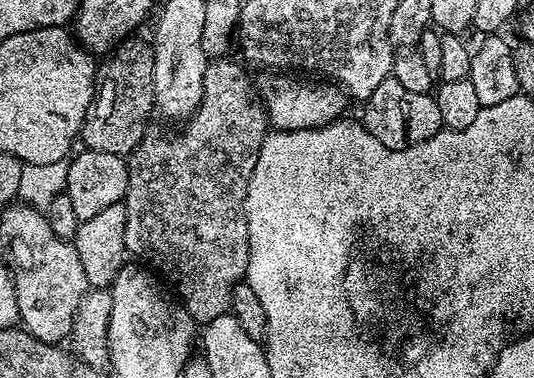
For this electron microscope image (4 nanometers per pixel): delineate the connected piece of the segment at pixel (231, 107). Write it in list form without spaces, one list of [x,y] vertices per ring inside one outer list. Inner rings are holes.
[[[226,57],[223,59],[218,59],[216,61],[210,62],[209,68],[205,70],[205,84],[203,85],[203,97],[201,98],[201,103],[197,106],[196,113],[187,120],[184,124],[185,127],[182,129],[178,135],[153,135],[154,133],[146,134],[145,140],[140,143],[140,145],[133,151],[132,155],[128,156],[127,162],[129,165],[129,188],[125,194],[123,200],[125,208],[127,209],[127,233],[125,234],[125,249],[130,256],[133,255],[134,260],[140,261],[144,266],[152,269],[172,290],[175,292],[177,299],[180,300],[182,306],[185,307],[187,313],[190,314],[192,319],[197,325],[204,325],[215,321],[215,317],[220,315],[230,314],[231,308],[233,306],[233,292],[237,289],[237,284],[242,282],[249,274],[249,226],[247,225],[247,213],[245,212],[245,206],[247,205],[247,189],[249,188],[249,182],[251,181],[251,173],[255,173],[255,161],[259,157],[261,152],[261,146],[265,140],[267,134],[267,116],[265,114],[265,108],[259,98],[258,92],[255,90],[255,83],[249,80],[249,75],[240,67],[237,63],[232,63],[232,58]]]

